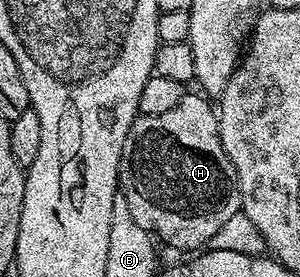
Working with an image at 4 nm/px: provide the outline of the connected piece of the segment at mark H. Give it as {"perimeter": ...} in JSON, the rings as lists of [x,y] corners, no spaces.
{"perimeter":[[[187,92],[175,108],[159,112],[159,116],[138,116],[127,132],[117,169],[119,194],[135,224],[153,235],[154,239],[161,241],[162,238],[171,249],[193,250],[189,252],[208,247],[211,236],[219,232],[219,227],[231,220],[231,216],[242,213],[237,170],[231,164],[219,136],[218,111],[204,93],[196,93]]]}

